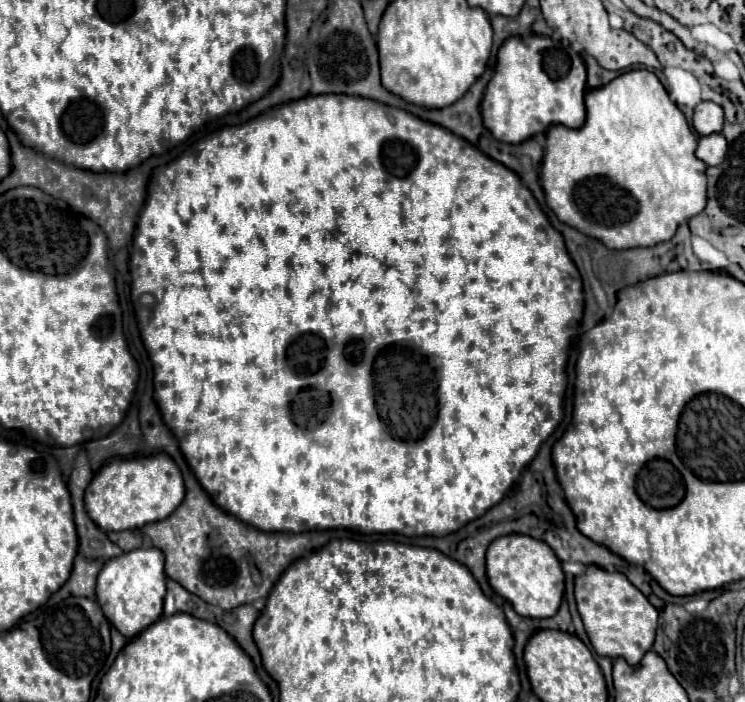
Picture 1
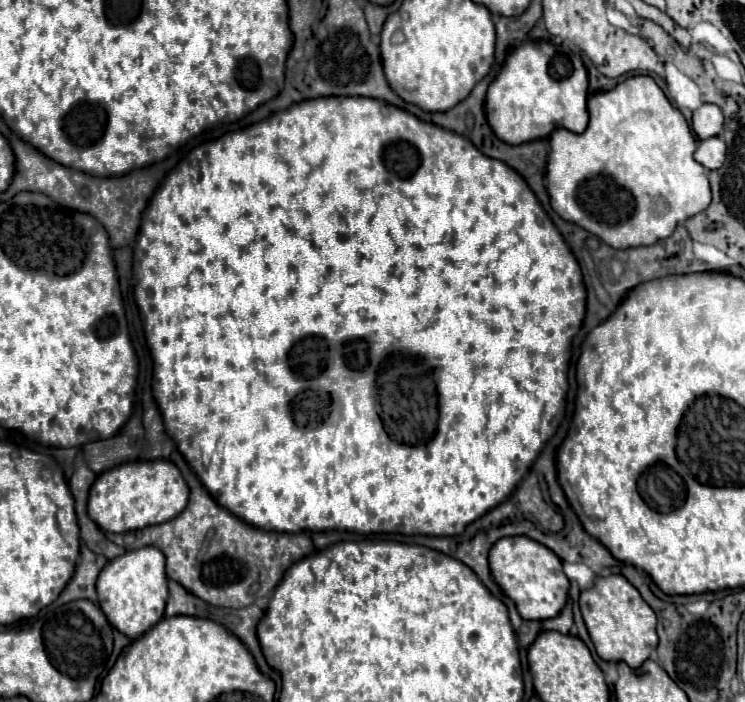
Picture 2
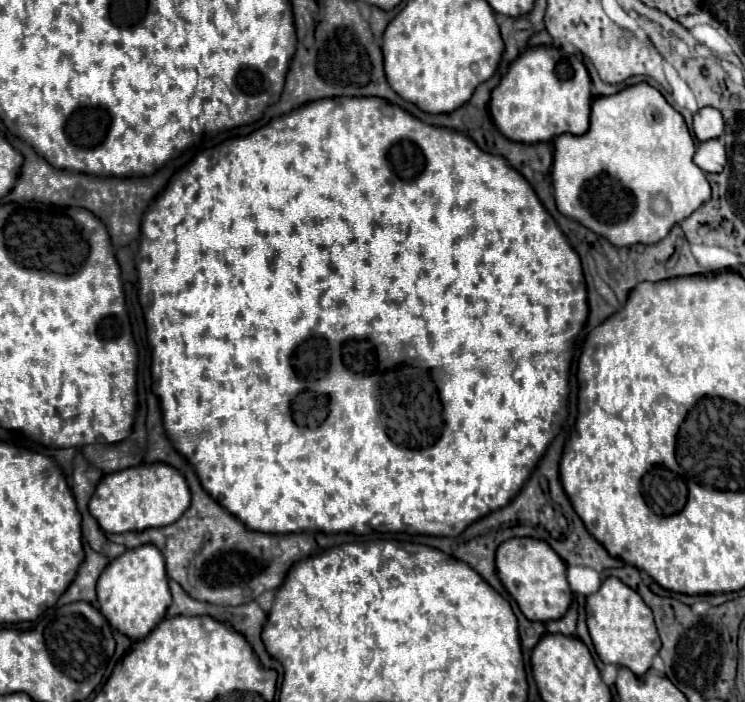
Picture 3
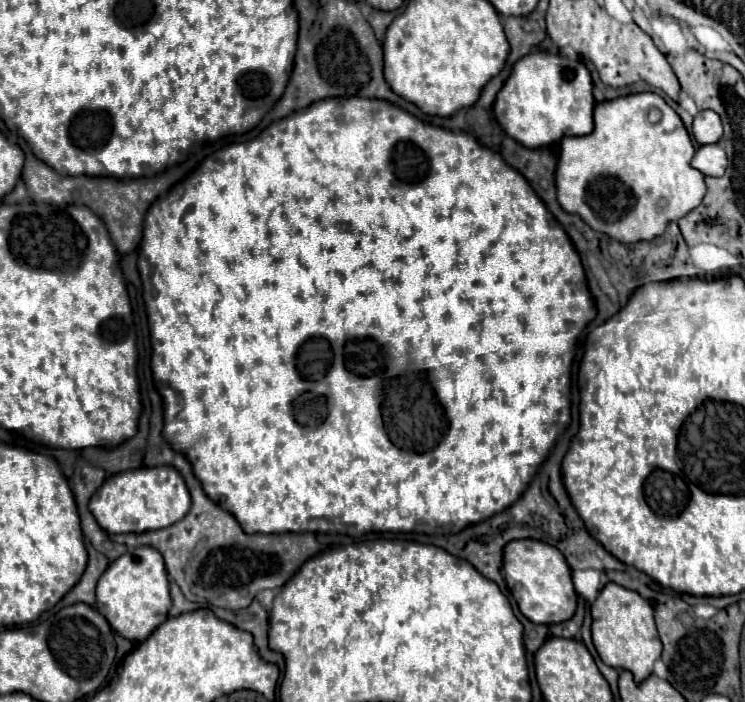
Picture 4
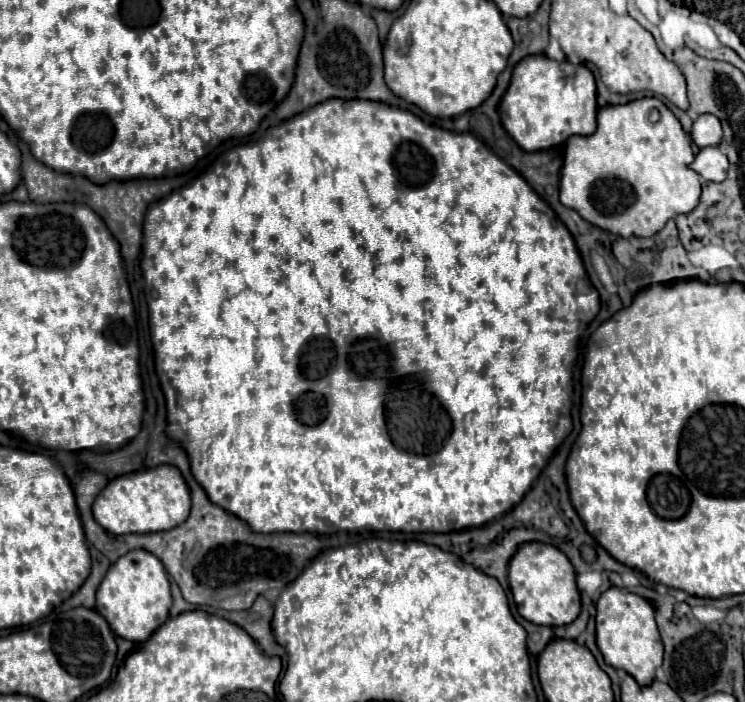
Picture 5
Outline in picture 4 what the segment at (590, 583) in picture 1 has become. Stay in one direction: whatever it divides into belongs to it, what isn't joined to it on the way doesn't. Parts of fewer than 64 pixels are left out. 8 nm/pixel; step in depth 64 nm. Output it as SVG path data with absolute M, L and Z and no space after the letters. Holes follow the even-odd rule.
M614 582L606 584L592 604L592 638L602 662L612 668L630 670L636 682L642 682L652 674L652 666L662 654L652 604Z

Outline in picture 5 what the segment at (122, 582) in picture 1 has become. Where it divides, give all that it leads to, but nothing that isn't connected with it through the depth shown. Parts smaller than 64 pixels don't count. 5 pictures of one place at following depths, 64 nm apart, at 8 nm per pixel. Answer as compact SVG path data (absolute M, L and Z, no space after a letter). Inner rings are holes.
M130 550L120 556L106 572L96 592L96 612L104 616L110 628L132 642L144 642L148 636L166 622L172 606L170 582L162 562L146 550Z

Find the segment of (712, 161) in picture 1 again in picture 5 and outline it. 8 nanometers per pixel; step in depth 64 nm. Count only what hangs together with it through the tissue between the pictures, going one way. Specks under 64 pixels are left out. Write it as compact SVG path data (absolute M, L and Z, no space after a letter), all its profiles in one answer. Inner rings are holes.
M716 146L702 148L694 158L694 162L690 164L690 168L708 182L722 182L728 170L728 158Z

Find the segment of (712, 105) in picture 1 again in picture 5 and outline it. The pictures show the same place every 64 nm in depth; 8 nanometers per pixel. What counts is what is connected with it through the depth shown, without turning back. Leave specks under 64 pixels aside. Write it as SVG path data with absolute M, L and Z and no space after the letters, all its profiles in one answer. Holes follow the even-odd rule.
M702 114L694 120L692 132L690 132L694 144L698 148L708 148L708 146L718 146L722 140L722 126L720 120L712 114Z

